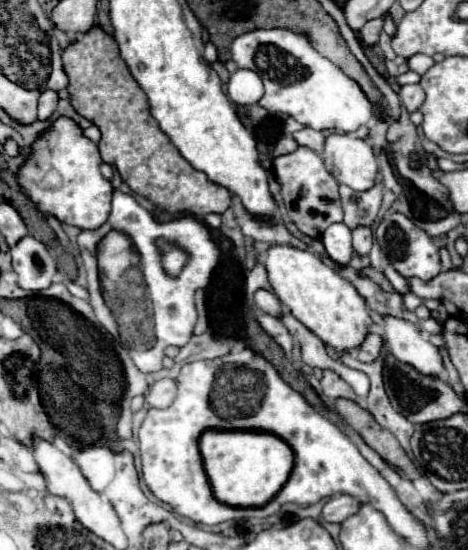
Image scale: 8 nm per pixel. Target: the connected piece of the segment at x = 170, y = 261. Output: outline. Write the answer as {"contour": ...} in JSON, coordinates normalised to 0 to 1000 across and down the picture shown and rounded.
{"contour":[[[338,438],[338,449],[342,449],[346,460],[350,460],[350,467],[346,467],[350,489],[355,489],[363,500],[380,500],[385,489],[393,485],[393,478],[397,478],[397,460],[389,460],[385,453],[368,449],[368,445],[355,442],[355,438]]]}

